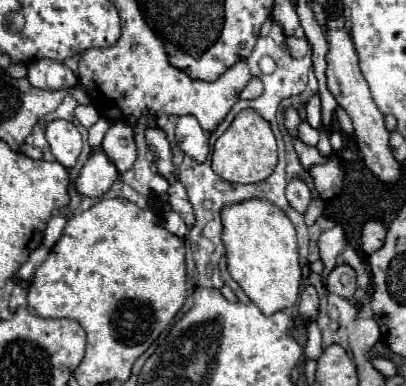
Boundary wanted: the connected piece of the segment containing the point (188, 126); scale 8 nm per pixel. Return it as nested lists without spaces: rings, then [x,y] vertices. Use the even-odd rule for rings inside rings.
[[[181,116],[175,128],[175,138],[179,148],[197,162],[209,156],[209,140],[199,122],[193,116]]]

